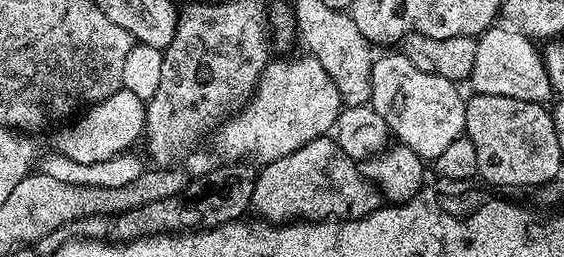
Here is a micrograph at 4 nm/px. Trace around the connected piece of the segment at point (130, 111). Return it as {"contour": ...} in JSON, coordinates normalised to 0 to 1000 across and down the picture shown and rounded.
{"contour":[[[229,339],[207,346],[199,370],[191,370],[191,385],[158,412],[137,467],[119,482],[115,502],[113,591],[121,619],[135,619],[135,634],[184,634],[236,584],[238,560],[254,545],[259,514],[259,393],[245,381]]]}

